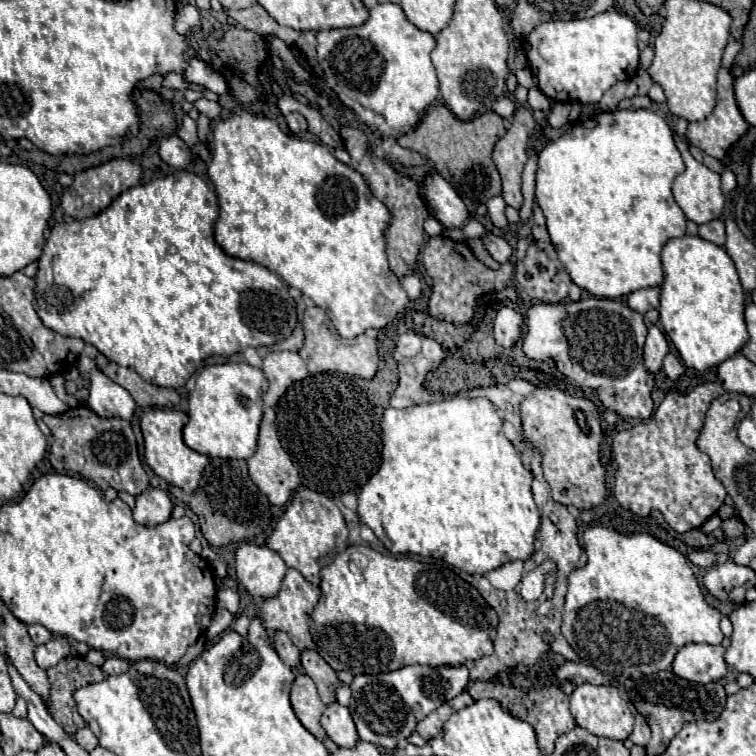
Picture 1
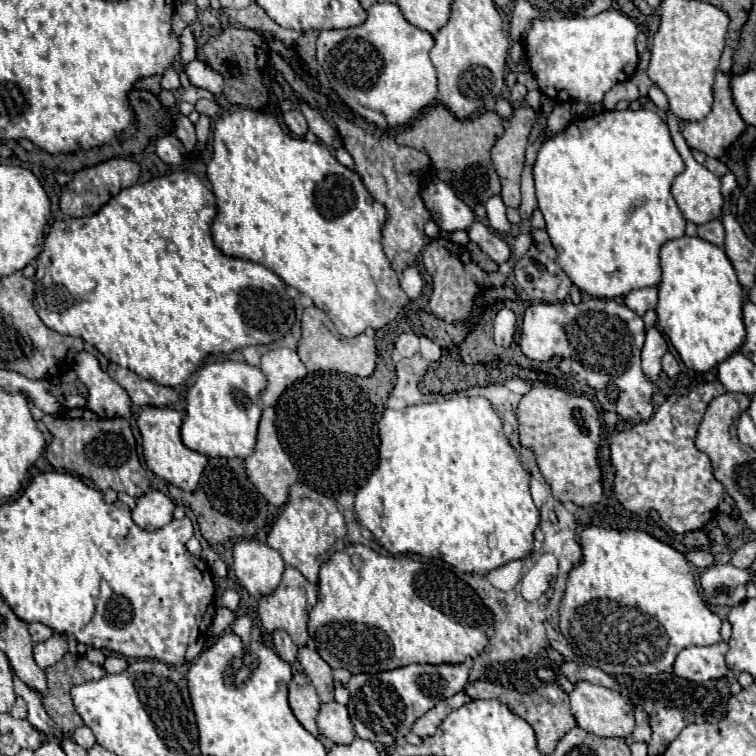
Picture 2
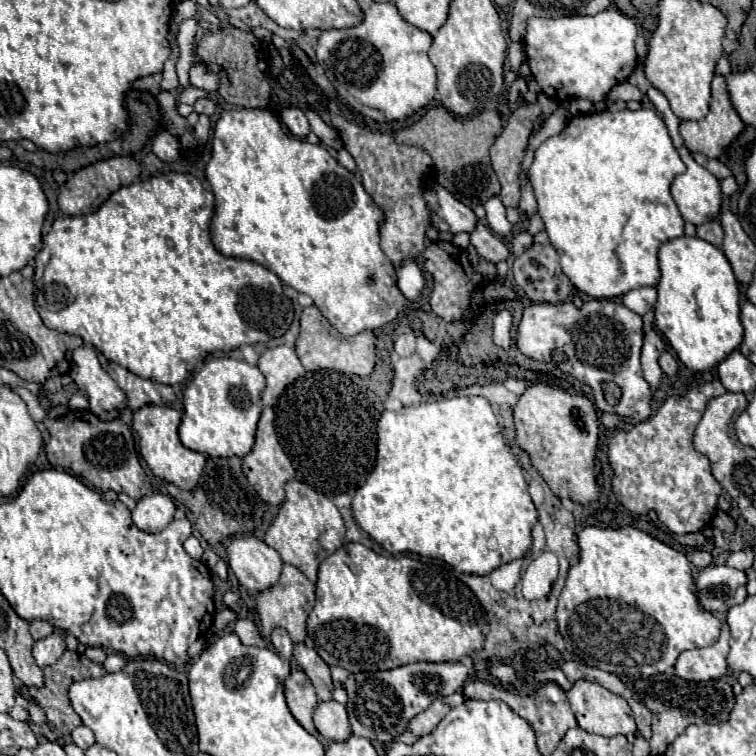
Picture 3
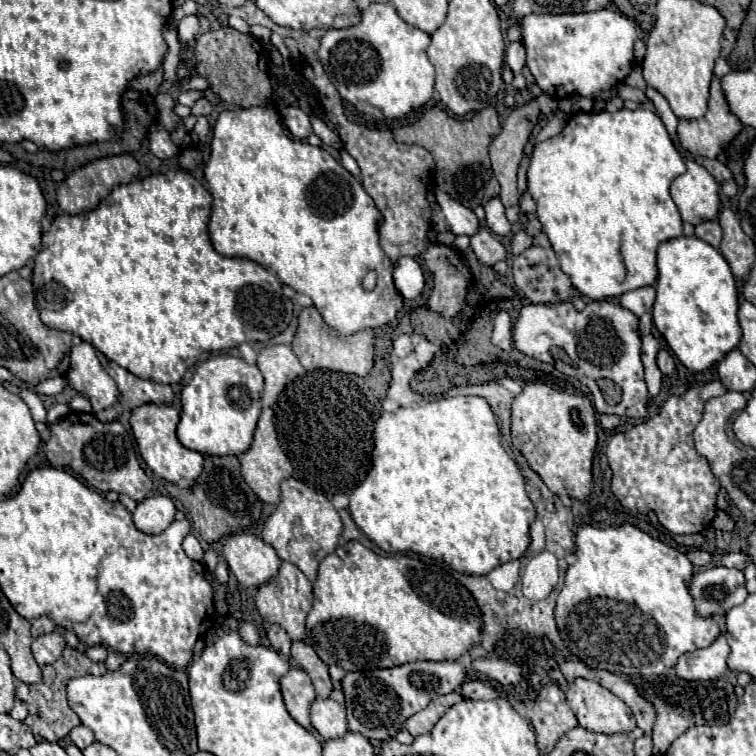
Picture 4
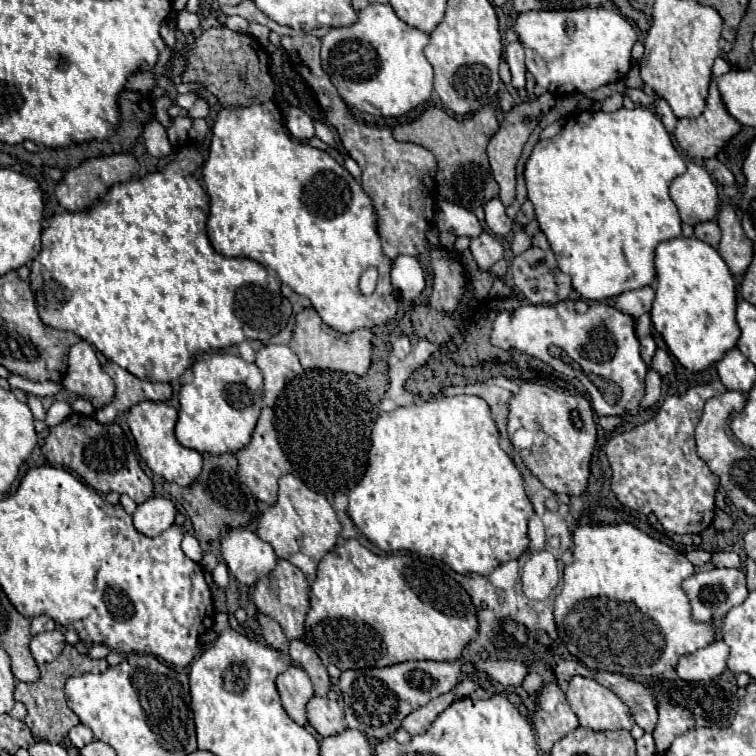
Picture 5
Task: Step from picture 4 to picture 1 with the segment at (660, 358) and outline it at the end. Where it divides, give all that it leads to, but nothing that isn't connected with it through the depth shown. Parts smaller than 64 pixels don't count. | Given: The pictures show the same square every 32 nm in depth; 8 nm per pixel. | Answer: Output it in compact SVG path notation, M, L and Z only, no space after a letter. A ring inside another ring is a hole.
M666 354L664 356L664 362L662 362L662 370L666 372L668 378L678 378L684 370L682 370L682 364L676 360L674 354Z

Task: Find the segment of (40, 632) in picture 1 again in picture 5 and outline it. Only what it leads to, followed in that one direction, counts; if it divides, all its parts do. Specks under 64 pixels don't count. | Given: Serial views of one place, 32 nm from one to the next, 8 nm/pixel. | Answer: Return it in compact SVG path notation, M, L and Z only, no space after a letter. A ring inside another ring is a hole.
M36 616L30 622L32 622L32 634L46 632L46 630L54 630L56 628L56 622L52 618L48 618L48 616Z

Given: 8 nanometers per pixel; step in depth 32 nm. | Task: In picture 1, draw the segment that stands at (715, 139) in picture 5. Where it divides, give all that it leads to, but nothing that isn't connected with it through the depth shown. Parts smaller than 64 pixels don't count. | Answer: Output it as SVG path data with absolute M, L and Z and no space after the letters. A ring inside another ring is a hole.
M720 68L718 72L718 84L716 84L716 108L710 112L710 116L702 122L690 122L686 128L686 140L688 144L704 150L708 156L714 158L722 158L726 154L726 150L748 130L746 120L742 118L738 106L736 106L736 98L734 98L734 86L732 86L732 74L726 68Z

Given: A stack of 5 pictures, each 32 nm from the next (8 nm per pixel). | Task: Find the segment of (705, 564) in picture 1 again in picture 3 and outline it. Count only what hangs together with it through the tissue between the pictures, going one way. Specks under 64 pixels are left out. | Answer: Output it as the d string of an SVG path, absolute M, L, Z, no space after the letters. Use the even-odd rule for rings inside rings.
M690 550L686 556L698 568L706 568L706 566L712 564L712 556L708 552L704 552L704 550Z

